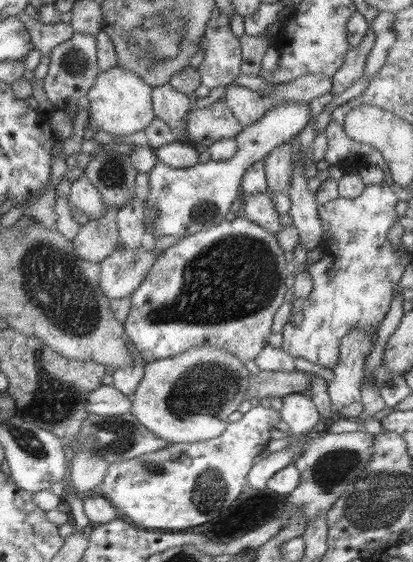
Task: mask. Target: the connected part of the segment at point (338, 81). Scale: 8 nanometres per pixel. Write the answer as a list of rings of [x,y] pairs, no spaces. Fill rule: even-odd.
[[[368,28],[365,36],[363,36],[357,46],[348,47],[343,65],[341,65],[330,78],[332,82],[330,92],[333,92],[334,96],[337,96],[337,94],[349,88],[355,80],[361,78],[364,71],[363,66],[365,65],[374,40],[374,32],[372,28]]]

